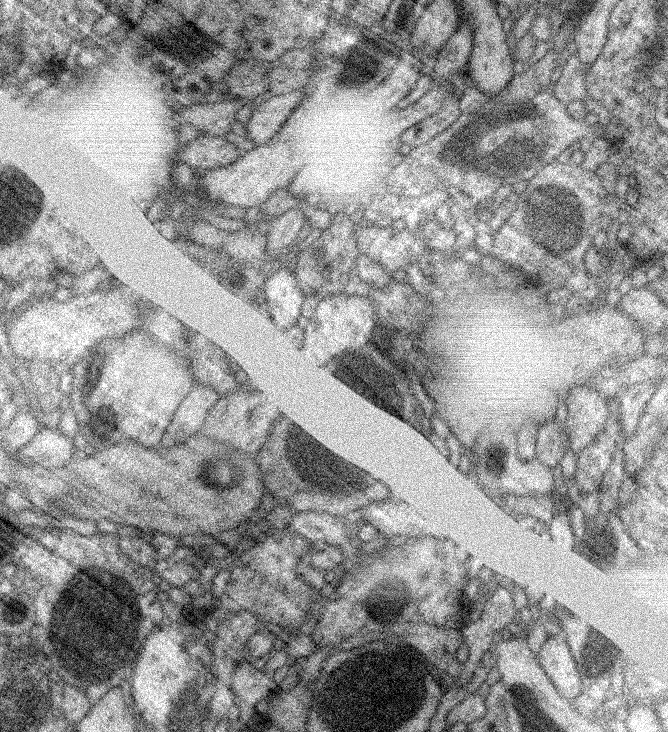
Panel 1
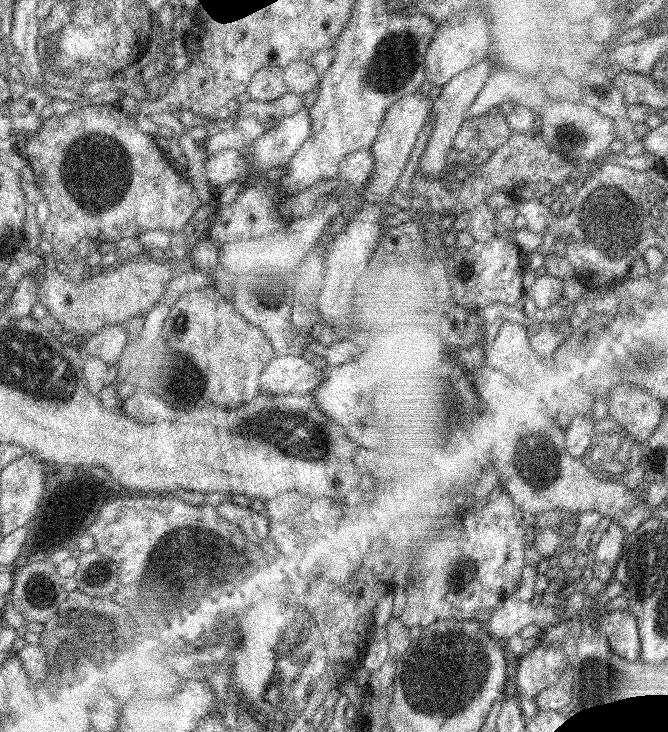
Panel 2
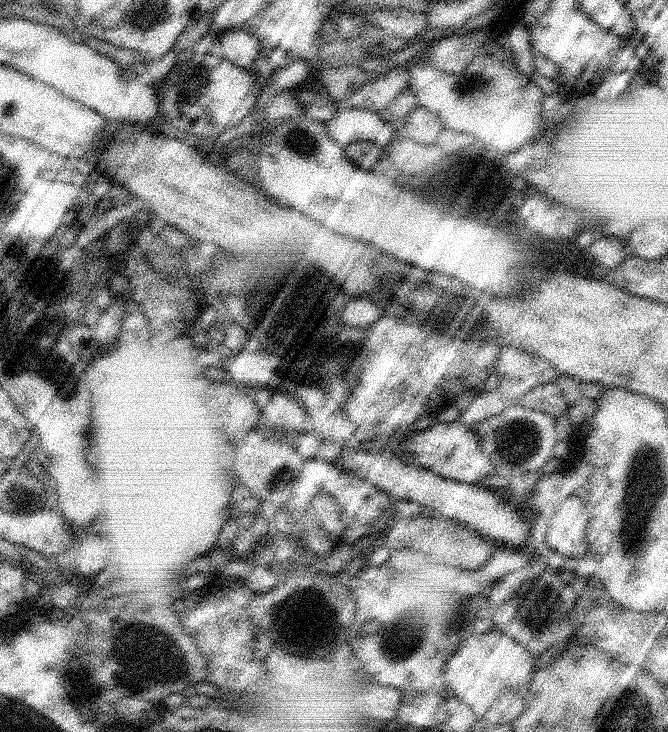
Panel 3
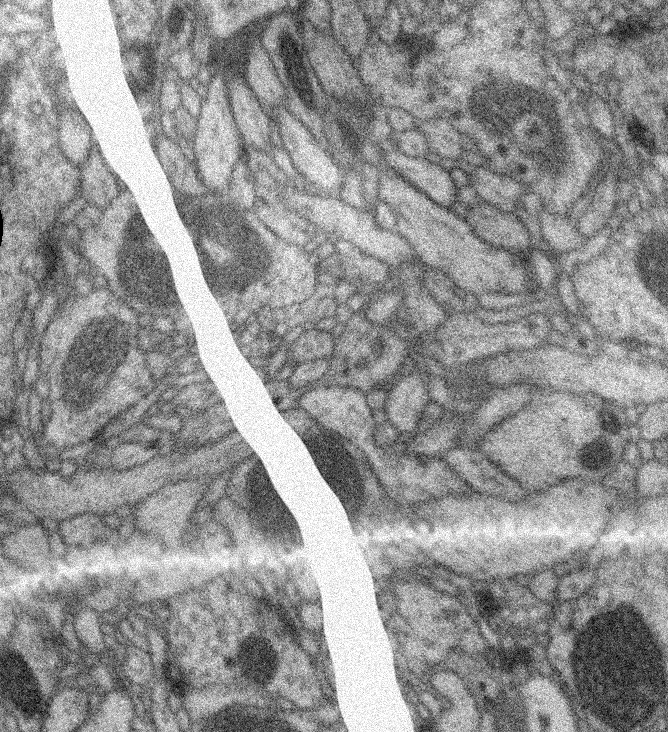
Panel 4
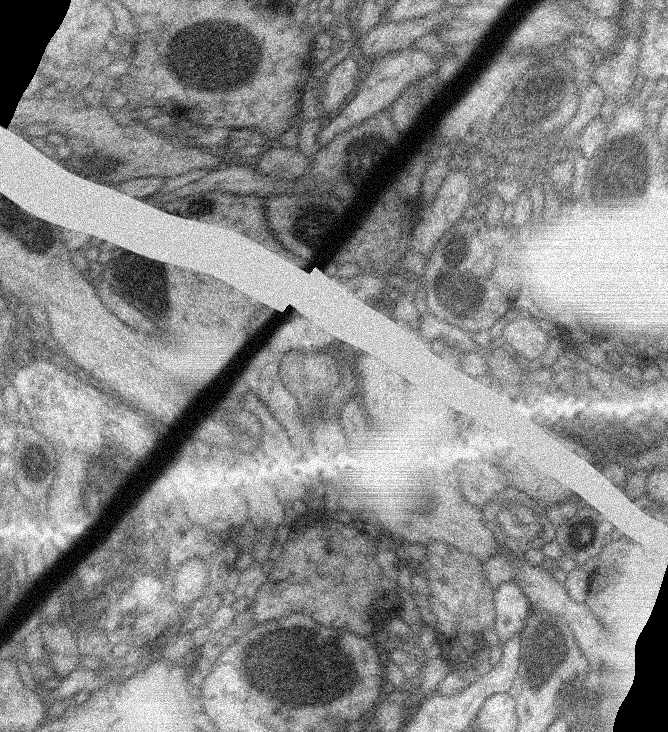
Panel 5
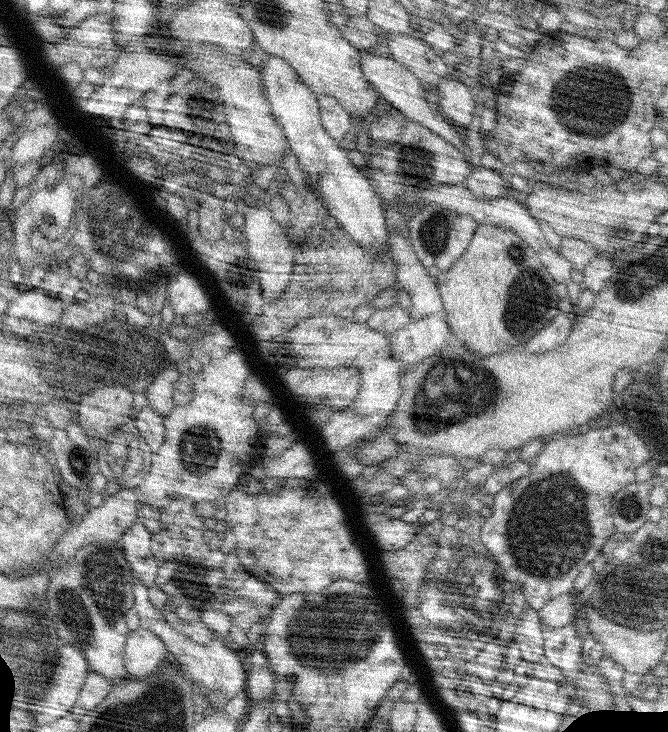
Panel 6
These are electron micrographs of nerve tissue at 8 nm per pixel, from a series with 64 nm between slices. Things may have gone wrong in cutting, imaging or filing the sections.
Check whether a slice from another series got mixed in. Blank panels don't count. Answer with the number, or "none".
3

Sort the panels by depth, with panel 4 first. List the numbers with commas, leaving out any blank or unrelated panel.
4, 1, 2, 6, 5

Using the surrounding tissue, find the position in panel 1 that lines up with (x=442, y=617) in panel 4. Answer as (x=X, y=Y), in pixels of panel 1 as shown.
(x=256, y=575)

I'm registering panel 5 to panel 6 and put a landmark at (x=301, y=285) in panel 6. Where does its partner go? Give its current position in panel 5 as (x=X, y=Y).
(x=398, y=245)

